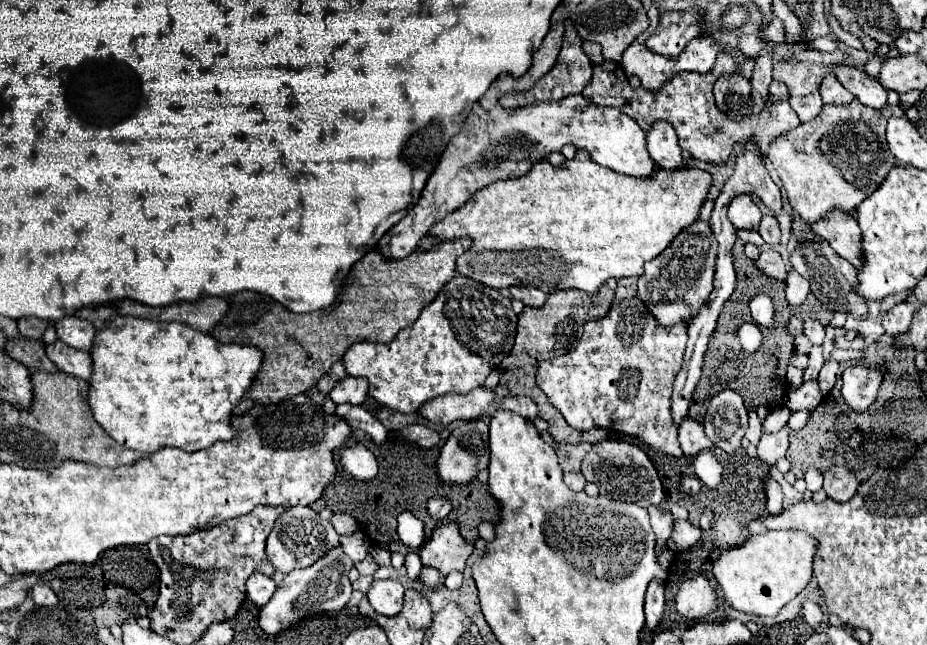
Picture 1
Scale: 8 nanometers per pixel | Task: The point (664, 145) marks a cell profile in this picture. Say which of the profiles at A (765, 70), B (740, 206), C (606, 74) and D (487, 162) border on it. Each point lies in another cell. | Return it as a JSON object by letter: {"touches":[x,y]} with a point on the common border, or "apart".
{"A":"apart","B":"apart","C":{"touches":[671,127]},"D":{"touches":[647,149]}}

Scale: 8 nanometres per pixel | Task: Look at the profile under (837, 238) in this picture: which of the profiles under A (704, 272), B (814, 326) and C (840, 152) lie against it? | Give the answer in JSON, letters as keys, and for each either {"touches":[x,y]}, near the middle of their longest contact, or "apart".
{"A":"apart","B":"apart","C":{"touches":[833,208]}}

